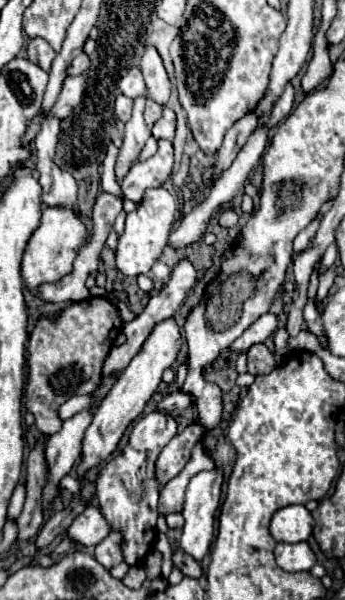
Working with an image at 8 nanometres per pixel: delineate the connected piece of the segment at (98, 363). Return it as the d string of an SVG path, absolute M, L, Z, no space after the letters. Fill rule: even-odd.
M90 297L82 303L72 303L56 321L40 319L28 341L28 383L26 409L34 413L36 427L44 435L54 435L62 427L58 409L74 395L88 395L98 385L98 371L106 359L116 335L122 331L122 321L116 307L104 297Z

